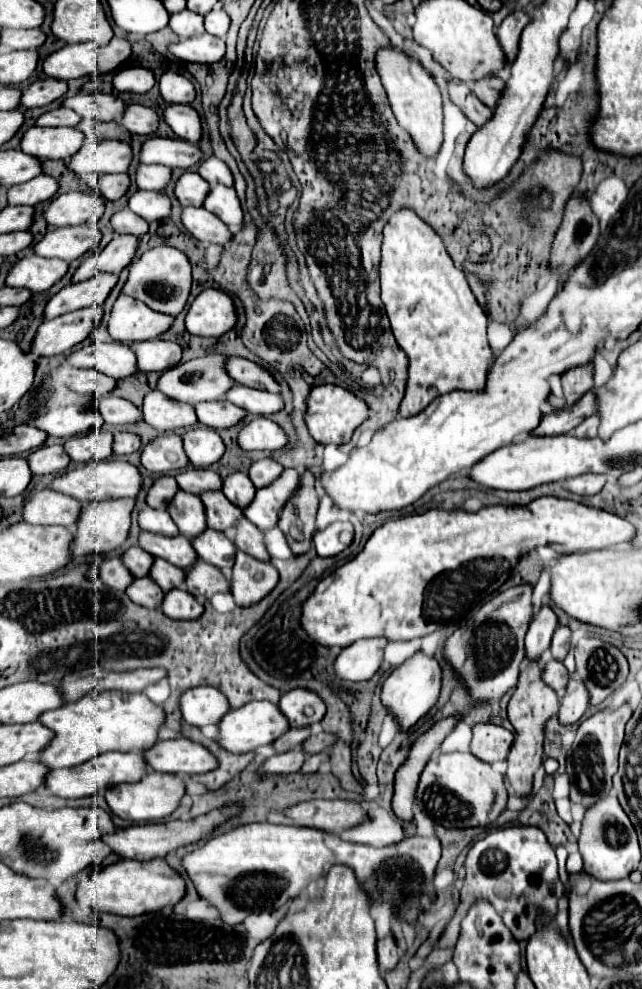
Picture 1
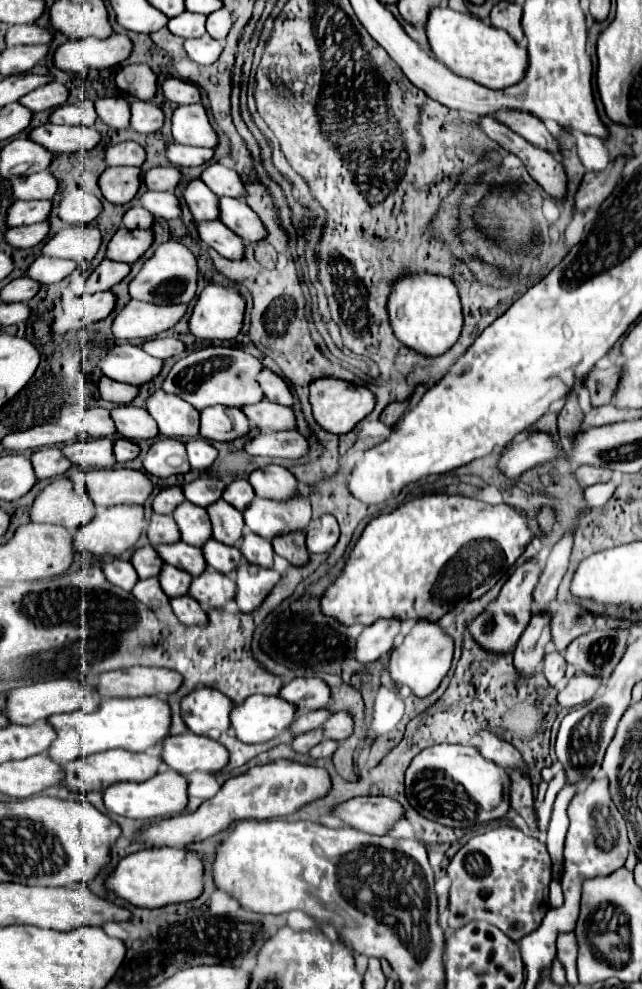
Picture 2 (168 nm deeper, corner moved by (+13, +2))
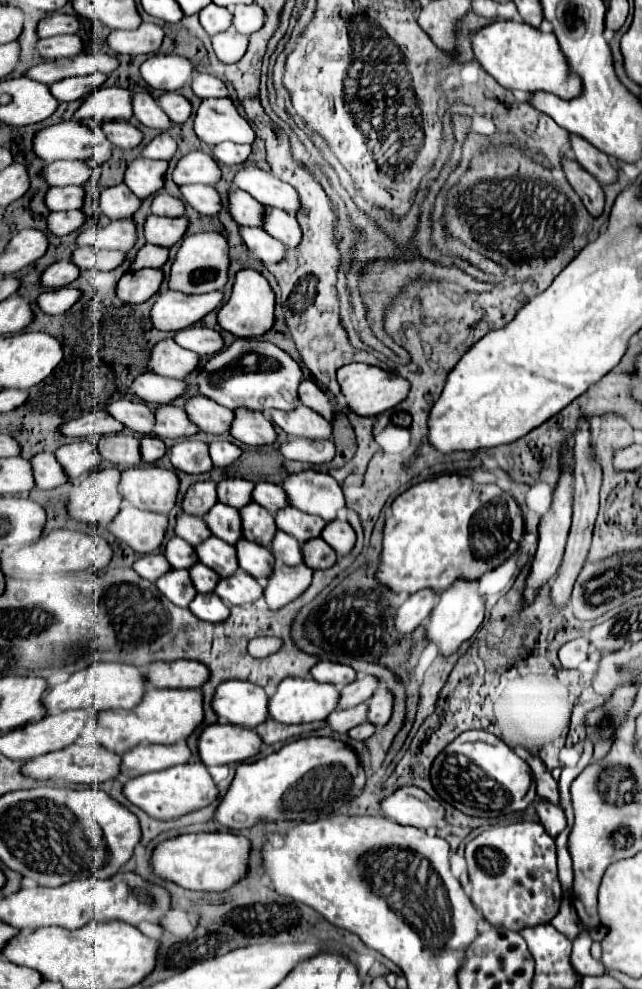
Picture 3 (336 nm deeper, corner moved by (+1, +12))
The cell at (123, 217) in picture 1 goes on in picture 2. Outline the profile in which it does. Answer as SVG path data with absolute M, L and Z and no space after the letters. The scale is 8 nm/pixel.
M134 206L134 208L130 208L126 214L124 214L124 218L122 218L122 226L124 228L150 228L152 226L152 214L150 212L146 212L144 208L140 208L140 206Z

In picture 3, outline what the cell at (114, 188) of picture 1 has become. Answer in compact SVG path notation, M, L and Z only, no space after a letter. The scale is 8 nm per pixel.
M138 158L128 166L124 182L138 198L144 200L144 198L156 194L164 186L166 170L168 170L166 160Z

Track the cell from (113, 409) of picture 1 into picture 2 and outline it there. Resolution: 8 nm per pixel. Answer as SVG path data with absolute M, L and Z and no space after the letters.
M122 404L110 410L112 422L116 424L116 432L128 440L148 440L158 436L158 428L154 418L138 406Z

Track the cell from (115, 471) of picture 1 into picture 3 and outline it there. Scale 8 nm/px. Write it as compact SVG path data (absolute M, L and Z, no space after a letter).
M152 464L132 466L122 470L120 492L140 510L170 514L176 506L180 480L176 470L158 468Z

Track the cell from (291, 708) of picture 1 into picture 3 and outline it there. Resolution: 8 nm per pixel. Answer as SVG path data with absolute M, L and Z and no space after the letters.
M322 660L312 668L312 678L318 682L336 684L338 688L342 688L356 680L356 670L352 670L352 666L346 666L346 664Z

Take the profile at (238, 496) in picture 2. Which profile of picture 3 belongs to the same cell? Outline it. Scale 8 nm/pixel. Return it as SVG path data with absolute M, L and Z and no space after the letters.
M260 482L254 488L254 502L264 506L270 514L276 514L276 510L288 508L288 496L284 496L284 488L270 482Z

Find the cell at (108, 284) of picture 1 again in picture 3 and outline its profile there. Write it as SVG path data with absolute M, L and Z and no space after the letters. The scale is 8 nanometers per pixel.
M146 244L144 248L138 250L136 260L132 264L132 270L140 270L140 268L160 268L160 266L166 264L166 260L168 260L168 248Z

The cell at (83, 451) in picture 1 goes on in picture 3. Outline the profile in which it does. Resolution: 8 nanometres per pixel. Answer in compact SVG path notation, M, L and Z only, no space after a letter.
M112 434L112 436L100 436L98 438L98 450L104 460L128 468L142 464L140 458L140 438L138 436L126 436L126 434Z

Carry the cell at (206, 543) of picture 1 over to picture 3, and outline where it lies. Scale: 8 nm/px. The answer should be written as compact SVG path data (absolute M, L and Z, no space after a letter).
M240 540L236 544L236 552L238 552L238 562L242 570L246 570L256 580L262 580L262 582L268 580L268 574L272 574L272 562L274 562L272 552L268 548L248 540Z

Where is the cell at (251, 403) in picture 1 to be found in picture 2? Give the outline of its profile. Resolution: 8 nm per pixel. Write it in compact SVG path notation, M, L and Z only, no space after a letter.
M262 400L260 404L248 404L248 408L242 408L242 412L258 430L292 430L292 428L296 428L292 408L272 404L270 400Z

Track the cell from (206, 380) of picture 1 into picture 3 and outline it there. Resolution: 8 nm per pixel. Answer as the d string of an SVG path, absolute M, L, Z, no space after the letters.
M258 338L236 340L232 346L210 356L198 370L198 388L214 402L238 410L250 408L268 414L270 410L294 410L300 404L298 386L304 380L302 368L282 348Z

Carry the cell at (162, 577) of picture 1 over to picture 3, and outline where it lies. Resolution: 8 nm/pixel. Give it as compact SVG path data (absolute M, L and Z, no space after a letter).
M200 562L190 568L190 576L192 576L192 582L194 582L194 586L196 586L196 590L200 594L212 592L216 588L216 582L220 580L220 576L212 568L208 568L208 566L200 564Z

